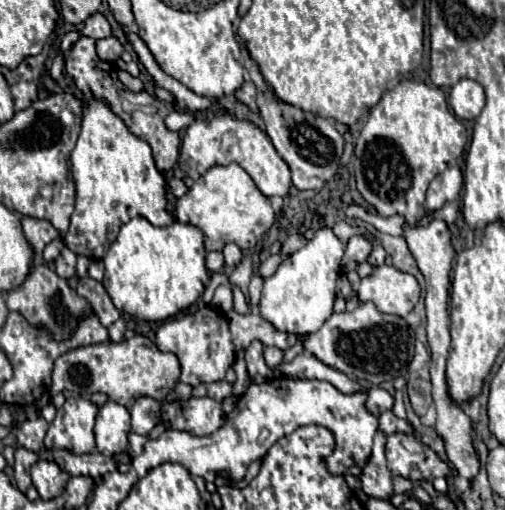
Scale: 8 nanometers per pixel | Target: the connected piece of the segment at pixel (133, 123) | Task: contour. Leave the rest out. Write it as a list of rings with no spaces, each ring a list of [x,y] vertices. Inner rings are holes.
[[[79,37],[79,41],[73,45],[69,57],[65,59],[65,69],[73,77],[73,81],[75,81],[77,87],[89,87],[95,97],[105,99],[111,105],[113,113],[123,119],[123,123],[127,125],[127,129],[133,135],[137,135],[139,139],[143,139],[143,141],[149,143],[149,147],[153,151],[155,165],[157,165],[157,169],[161,173],[167,173],[167,171],[173,169],[173,165],[177,163],[177,157],[179,157],[181,139],[179,139],[177,133],[169,131],[165,127],[165,123],[163,123],[163,119],[169,113],[169,109],[165,107],[163,101],[159,101],[157,97],[147,95],[145,91],[131,93],[129,89],[125,89],[123,83],[117,77],[117,67],[113,63],[101,61],[97,57],[97,53],[95,53],[95,39],[89,39],[89,37]],[[153,107],[155,107],[155,113],[153,113]]]

